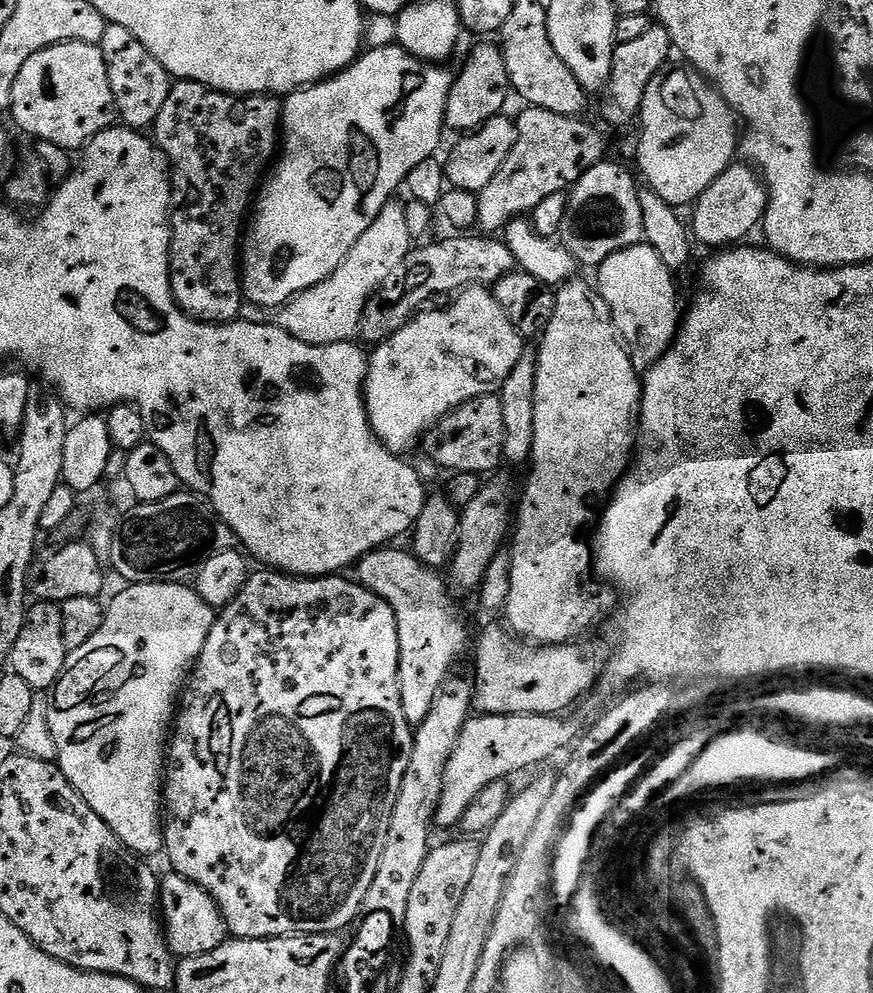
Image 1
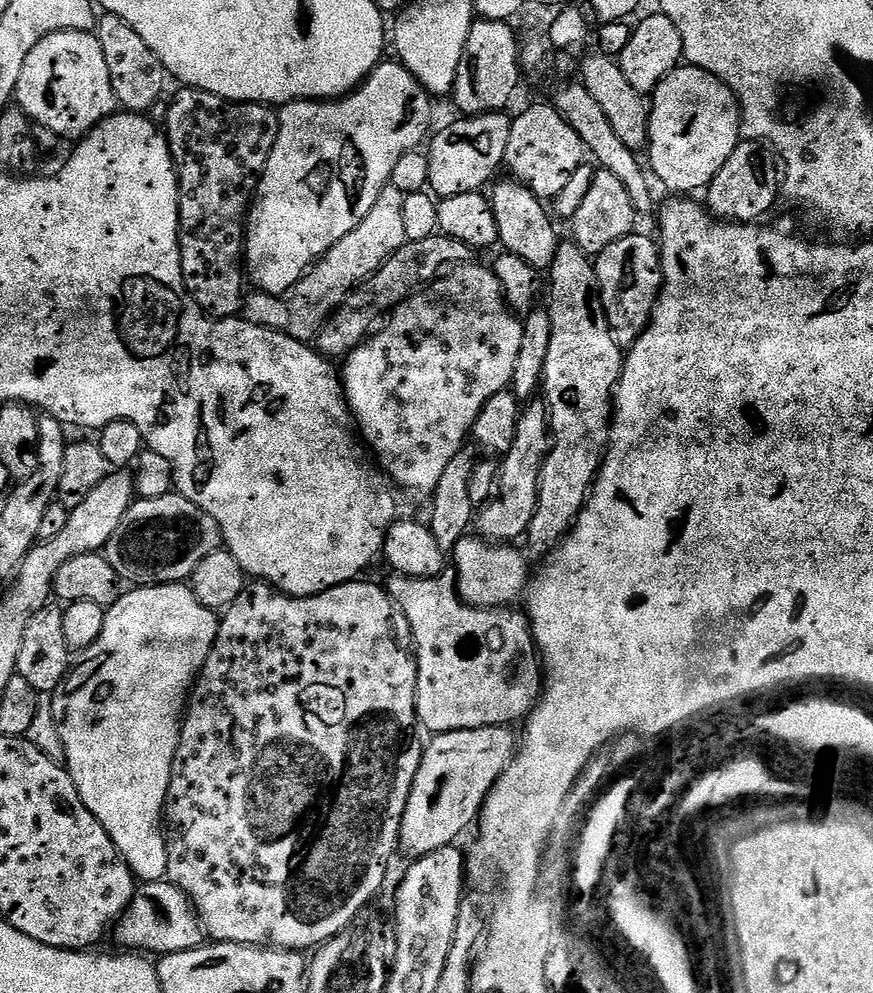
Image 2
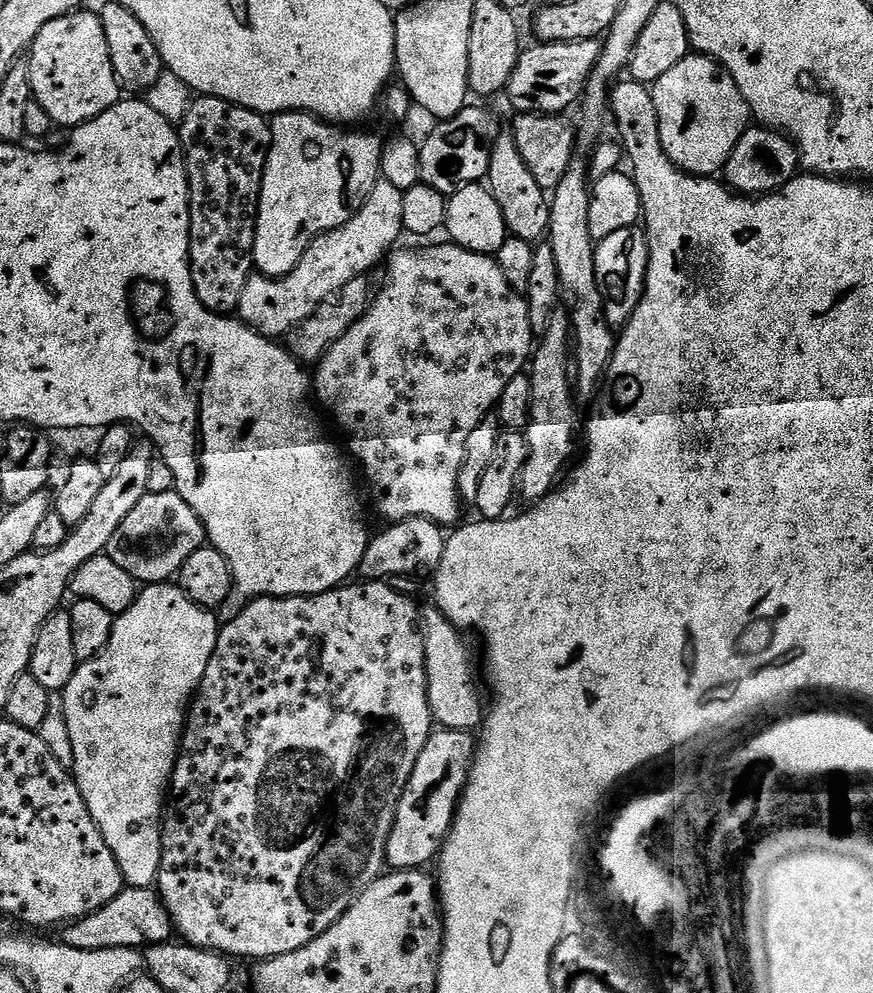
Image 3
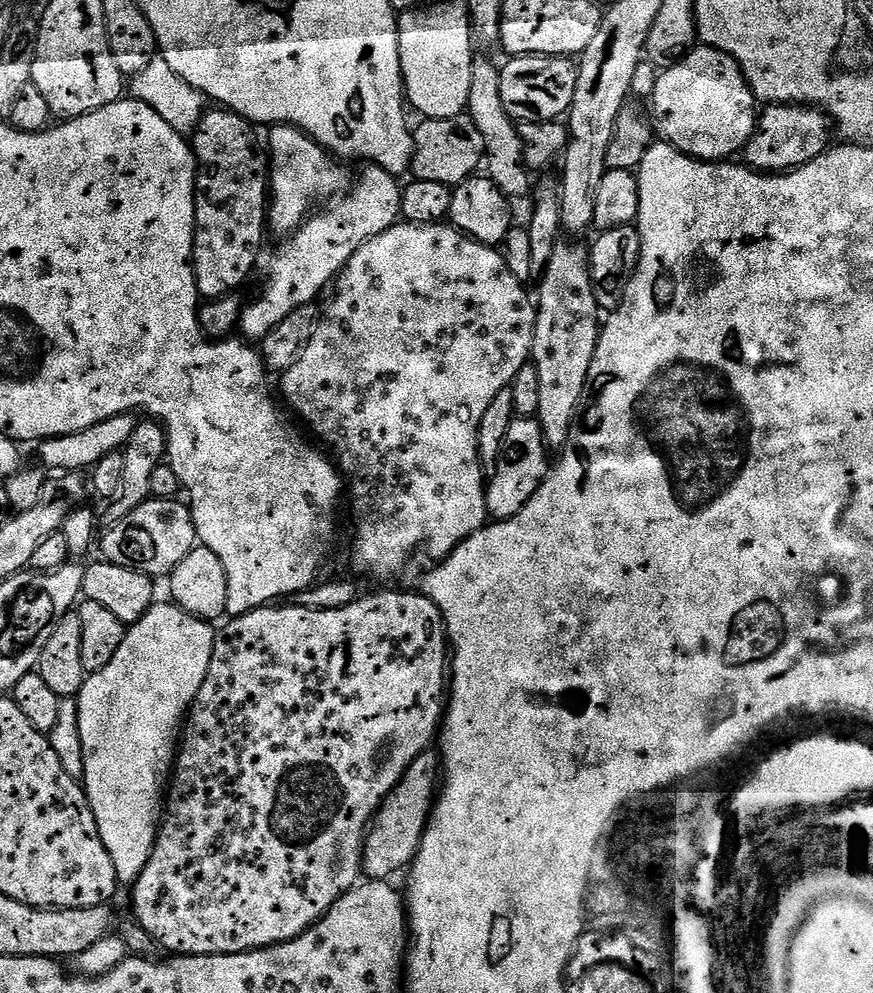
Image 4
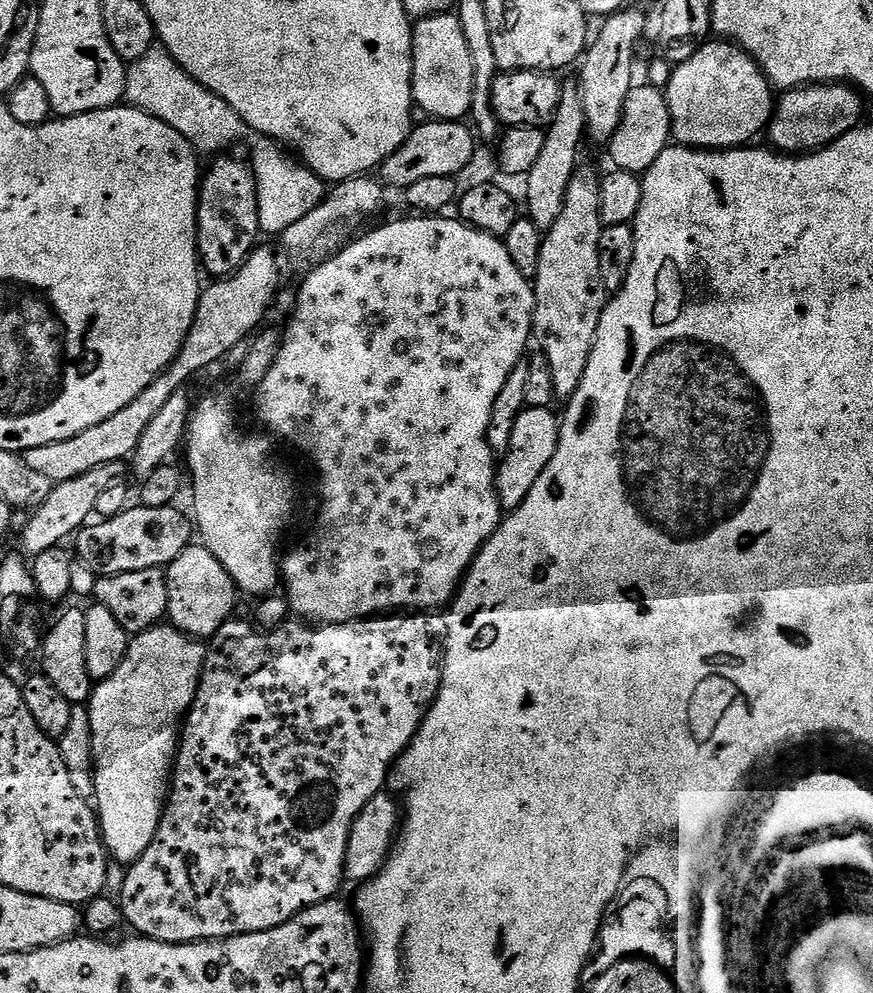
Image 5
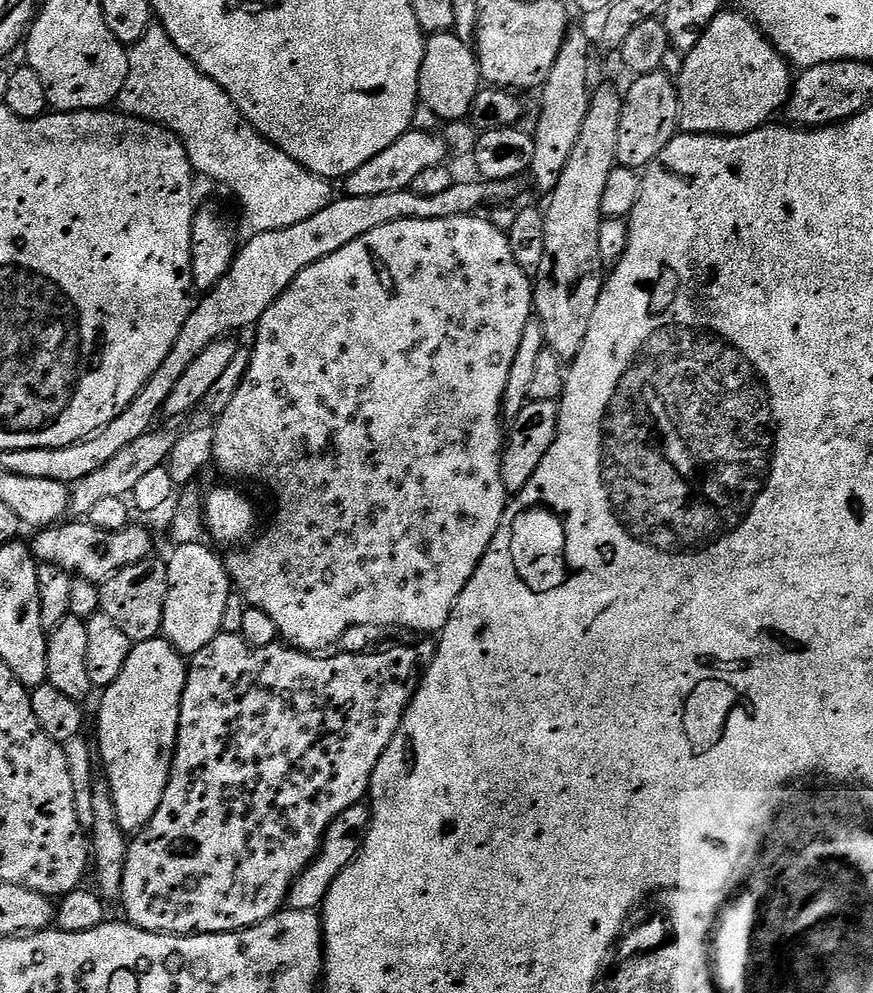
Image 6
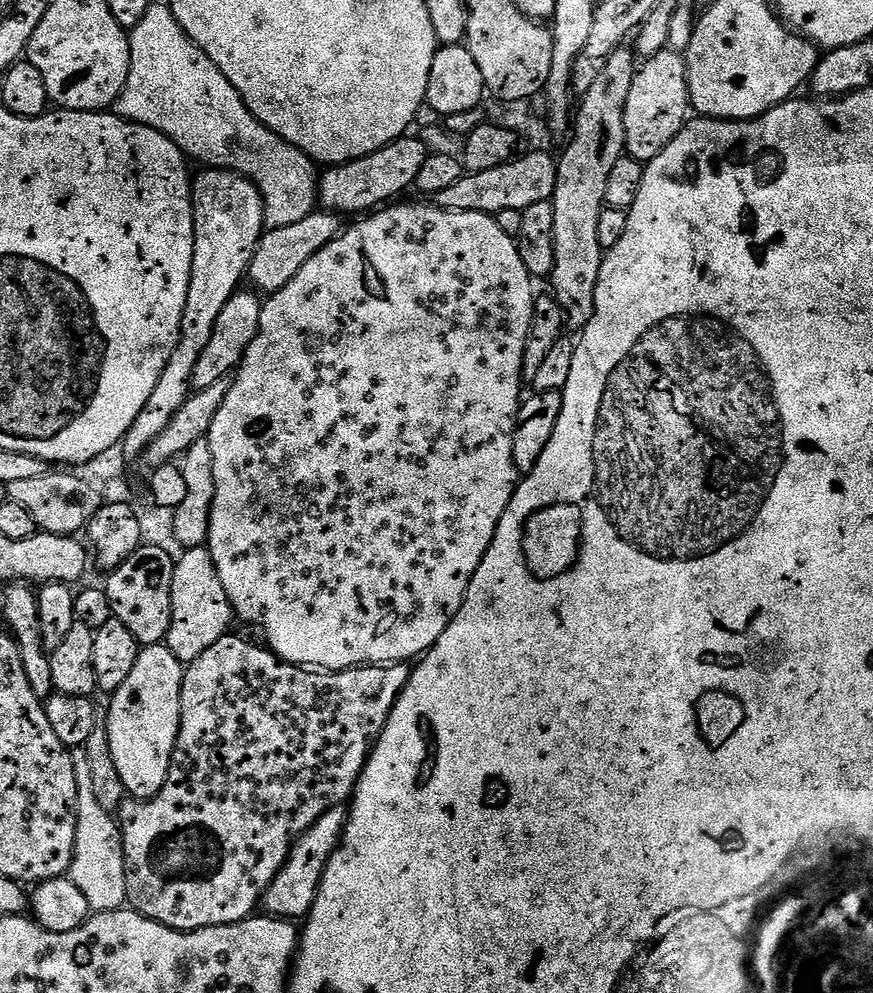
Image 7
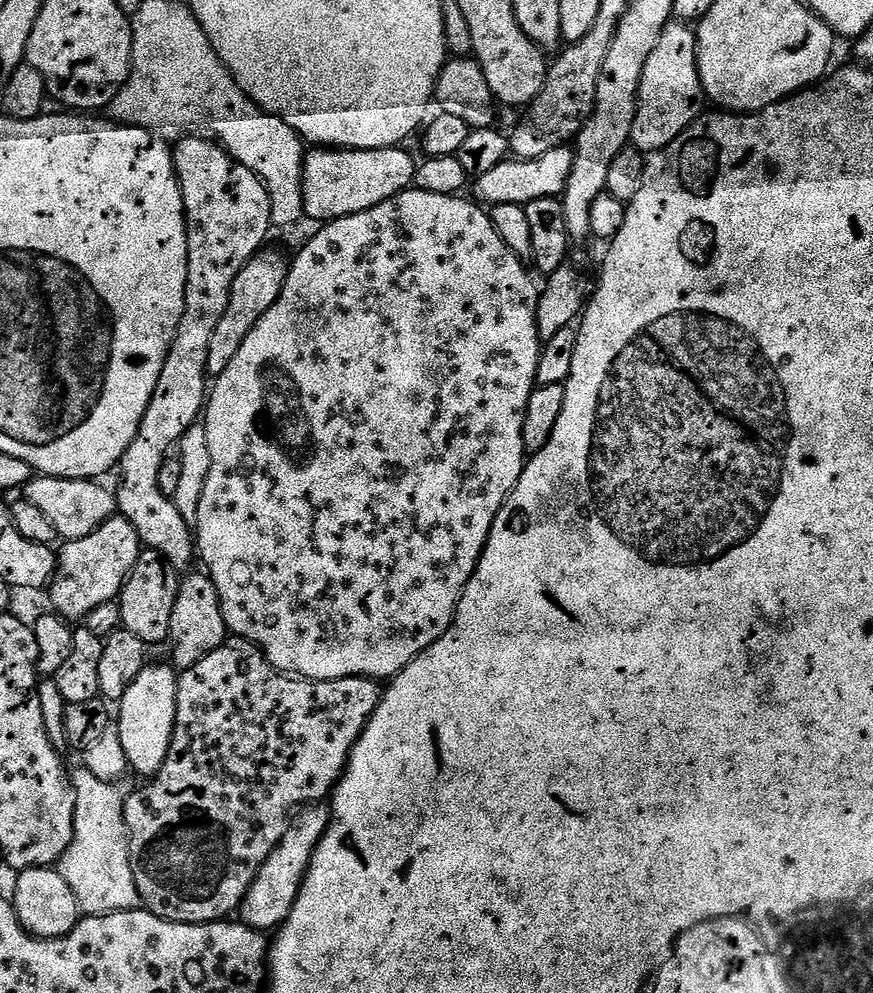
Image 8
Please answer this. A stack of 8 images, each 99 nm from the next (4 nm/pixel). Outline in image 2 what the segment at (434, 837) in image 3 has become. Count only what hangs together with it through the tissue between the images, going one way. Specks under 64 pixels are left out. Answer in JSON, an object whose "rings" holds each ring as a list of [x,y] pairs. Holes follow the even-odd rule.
{"rings":[[[508,726],[498,728],[479,728],[478,730],[454,730],[442,732],[431,737],[424,744],[424,756],[420,760],[420,769],[412,783],[410,798],[406,802],[404,817],[400,823],[399,847],[409,852],[409,857],[429,856],[443,848],[453,847],[456,839],[477,823],[484,799],[490,794],[498,778],[510,766],[518,751],[518,736]]]}

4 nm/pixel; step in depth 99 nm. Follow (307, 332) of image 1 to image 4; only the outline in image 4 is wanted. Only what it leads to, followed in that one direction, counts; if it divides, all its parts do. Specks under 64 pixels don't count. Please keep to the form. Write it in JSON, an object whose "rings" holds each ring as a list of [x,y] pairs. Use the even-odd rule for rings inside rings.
{"rings":[[[368,166],[365,169],[357,180],[355,177],[347,195],[336,202],[341,204],[333,203],[309,216],[297,232],[281,243],[284,245],[280,252],[272,252],[269,256],[267,253],[263,257],[264,289],[257,300],[243,305],[240,316],[238,332],[245,341],[263,342],[282,318],[313,303],[317,299],[315,296],[339,277],[362,245],[390,230],[401,219],[401,181],[381,168]]]}

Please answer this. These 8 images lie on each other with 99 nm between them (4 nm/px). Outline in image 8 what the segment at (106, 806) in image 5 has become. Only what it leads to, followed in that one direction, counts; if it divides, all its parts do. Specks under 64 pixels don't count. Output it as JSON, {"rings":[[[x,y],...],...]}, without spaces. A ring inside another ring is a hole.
{"rings":[[[154,664],[146,666],[142,674],[138,674],[134,682],[130,682],[130,690],[126,690],[126,694],[118,701],[118,723],[128,767],[132,772],[136,771],[138,775],[144,776],[143,778],[155,776],[166,762],[176,717],[177,673],[171,667],[168,669]]]}

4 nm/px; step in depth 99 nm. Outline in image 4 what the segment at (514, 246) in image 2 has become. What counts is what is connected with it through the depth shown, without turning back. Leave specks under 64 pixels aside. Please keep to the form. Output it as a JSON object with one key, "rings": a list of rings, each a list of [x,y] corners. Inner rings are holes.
{"rings":[[[473,55],[470,70],[470,98],[468,99],[467,115],[471,116],[474,126],[482,134],[484,154],[486,157],[486,175],[502,190],[502,194],[509,198],[524,196],[531,186],[533,177],[524,162],[522,138],[517,121],[502,103],[501,65],[495,64],[488,56]],[[488,168],[488,169],[487,169]],[[529,176],[529,177],[528,177]]]}

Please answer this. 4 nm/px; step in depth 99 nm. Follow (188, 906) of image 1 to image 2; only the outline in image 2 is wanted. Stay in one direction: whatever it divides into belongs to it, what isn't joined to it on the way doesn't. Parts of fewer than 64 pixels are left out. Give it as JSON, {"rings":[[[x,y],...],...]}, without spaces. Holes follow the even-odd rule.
{"rings":[[[167,879],[149,880],[137,887],[132,895],[132,903],[114,925],[114,936],[115,932],[117,942],[124,947],[121,949],[151,954],[156,958],[179,951],[192,951],[206,940],[206,933],[200,927],[200,918],[189,903],[188,896],[178,886],[169,884]]]}

